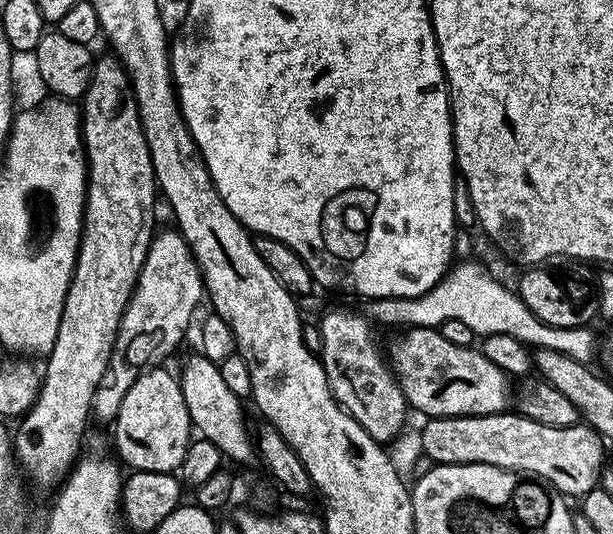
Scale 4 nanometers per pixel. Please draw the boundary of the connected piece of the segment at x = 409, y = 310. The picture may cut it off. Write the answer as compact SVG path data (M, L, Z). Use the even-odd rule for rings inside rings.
M464 260L460 264L461 266L453 265L444 279L422 296L373 298L361 305L363 307L360 308L360 312L375 325L404 326L403 328L417 326L439 328L446 320L462 320L462 324L468 325L476 336L505 334L514 336L529 348L553 350L585 364L593 361L591 358L596 354L596 334L592 328L588 326L554 328L538 320L538 316L534 316L534 312L526 308L517 291L507 290L497 280L492 279L479 261Z

